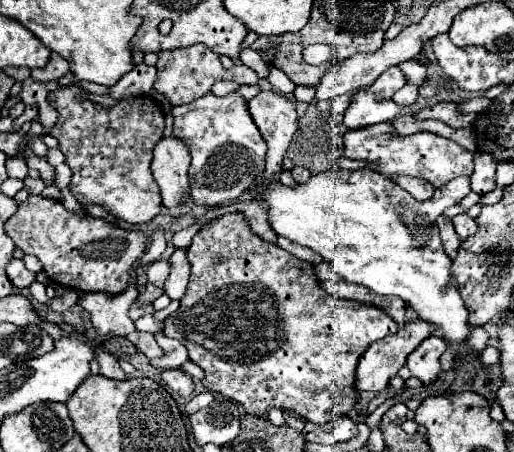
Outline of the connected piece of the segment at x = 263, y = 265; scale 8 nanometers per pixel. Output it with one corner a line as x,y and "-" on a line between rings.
233,213
233,215
223,215
219,221
205,225
195,237
191,247
187,249
187,257
191,263
191,277
189,277
189,285
187,291
181,299
181,307
165,319
165,335
167,337
175,337
179,339
187,349
189,349
189,357
193,363
197,363
203,371
205,371
205,379
203,385
205,389
213,391
213,393
221,393
225,397
235,399
237,403
241,403
245,407
247,413
257,415
267,419
267,411
271,407
279,407
279,409
293,409
297,411
301,417
305,417
307,421
313,423
327,423
333,417
333,409
335,405
343,405
345,407
353,407
353,403
357,401
357,393
353,393
351,385
355,381
355,369
357,369
357,361
363,355
363,351
377,339
383,339
387,335
397,333
397,323
385,315
383,311
379,311
377,307
348,300
348,306
338,306
338,299
335,299
323,291
323,285
317,281
317,277
313,275
313,265
307,261
301,261
297,257
293,257
291,253
283,251
279,245
263,241
261,237
257,237
251,227
249,221
243,217
243,213

